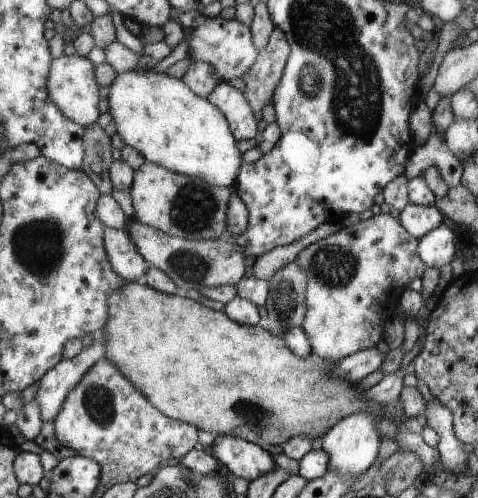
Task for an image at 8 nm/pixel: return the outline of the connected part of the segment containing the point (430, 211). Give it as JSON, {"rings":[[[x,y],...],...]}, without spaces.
{"rings":[[[408,203],[400,211],[399,221],[406,227],[408,234],[420,239],[444,222],[444,214],[435,206],[418,206]]]}

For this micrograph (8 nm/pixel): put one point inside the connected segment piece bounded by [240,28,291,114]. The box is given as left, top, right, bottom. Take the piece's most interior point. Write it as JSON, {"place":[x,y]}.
{"place":[260,83]}

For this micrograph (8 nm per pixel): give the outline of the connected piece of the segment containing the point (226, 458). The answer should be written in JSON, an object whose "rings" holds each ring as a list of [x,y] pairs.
{"rings":[[[219,435],[211,446],[212,455],[228,470],[246,481],[254,481],[276,468],[268,449],[229,435]]]}

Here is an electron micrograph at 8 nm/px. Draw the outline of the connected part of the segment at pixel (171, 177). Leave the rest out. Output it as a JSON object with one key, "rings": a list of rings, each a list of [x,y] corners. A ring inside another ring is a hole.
{"rings":[[[148,161],[133,174],[129,190],[134,206],[133,216],[142,224],[168,236],[188,240],[216,240],[227,230],[230,189],[214,186],[200,178],[178,174]]]}

